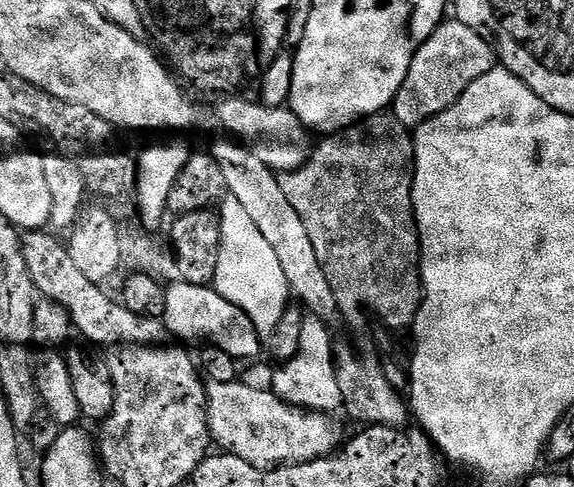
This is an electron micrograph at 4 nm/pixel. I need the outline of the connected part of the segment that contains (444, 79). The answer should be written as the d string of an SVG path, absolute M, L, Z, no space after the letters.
M446 20L427 36L424 44L415 52L411 68L407 68L407 80L393 97L391 113L397 117L399 124L410 128L422 126L427 120L447 112L479 76L487 76L498 65L496 50L475 28L456 20Z

